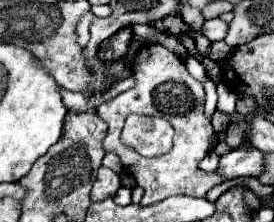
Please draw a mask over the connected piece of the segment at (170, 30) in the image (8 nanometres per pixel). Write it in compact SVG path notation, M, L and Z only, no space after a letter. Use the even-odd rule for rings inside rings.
M170 16L170 18L158 20L158 22L154 22L154 26L156 26L160 32L164 32L164 34L180 34L180 32L188 32L188 34L192 34L190 28L182 22L180 16Z

